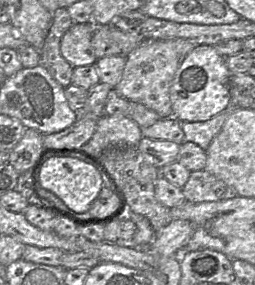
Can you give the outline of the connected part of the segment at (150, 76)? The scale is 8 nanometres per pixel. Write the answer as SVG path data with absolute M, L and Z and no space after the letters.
M184 38L169 40L145 39L126 56L126 64L121 80L113 91L130 102L145 105L155 111L161 119L173 117L170 86L178 67L192 47L191 42L194 41Z

